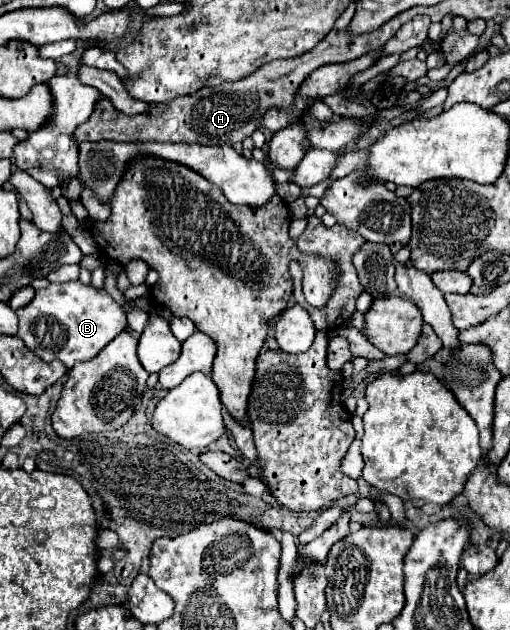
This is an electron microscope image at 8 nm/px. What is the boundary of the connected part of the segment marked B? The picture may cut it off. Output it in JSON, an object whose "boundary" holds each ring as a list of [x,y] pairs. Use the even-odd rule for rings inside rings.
{"boundary":[[[69,281],[69,283],[51,283],[45,289],[39,289],[35,293],[35,299],[27,305],[17,309],[19,317],[19,333],[17,337],[37,353],[43,361],[59,359],[63,365],[73,367],[77,361],[89,361],[93,359],[109,341],[113,341],[121,331],[127,329],[125,311],[119,303],[113,301],[113,297],[107,291],[95,289],[93,285],[83,285],[81,281]]]}

